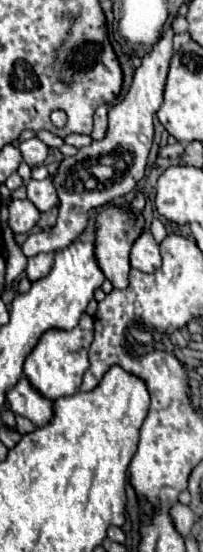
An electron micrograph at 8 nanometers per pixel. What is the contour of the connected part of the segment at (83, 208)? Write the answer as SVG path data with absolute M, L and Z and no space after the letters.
M173 30L165 32L161 40L153 46L151 54L147 54L133 76L133 84L127 96L109 108L109 126L101 140L93 140L89 146L79 148L75 156L67 156L61 160L53 176L53 186L59 198L59 216L55 226L49 232L29 234L23 244L23 254L35 256L41 252L57 252L69 246L87 226L89 214L111 200L129 194L137 182L143 178L147 156L153 144L153 114L163 104L163 88L169 70Z

